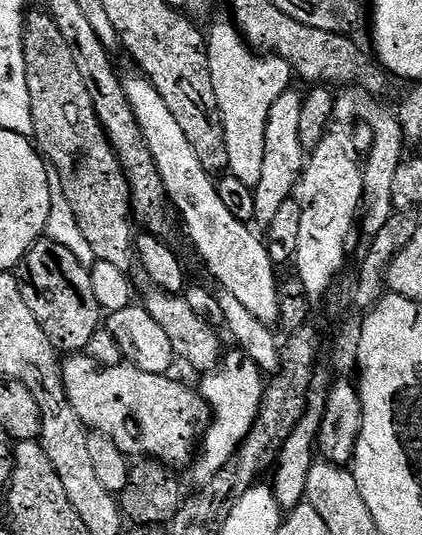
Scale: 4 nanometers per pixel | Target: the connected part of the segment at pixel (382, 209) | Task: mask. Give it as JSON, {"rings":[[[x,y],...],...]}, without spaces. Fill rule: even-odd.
{"rings":[[[344,87],[337,95],[334,104],[333,120],[351,120],[356,116],[361,120],[367,120],[371,130],[371,146],[369,154],[363,164],[363,192],[364,210],[359,222],[367,238],[374,238],[382,228],[385,228],[386,221],[390,220],[395,209],[392,204],[392,184],[397,168],[405,158],[405,147],[401,136],[401,126],[396,111],[385,106],[376,100],[375,97],[363,90],[364,87]]]}

